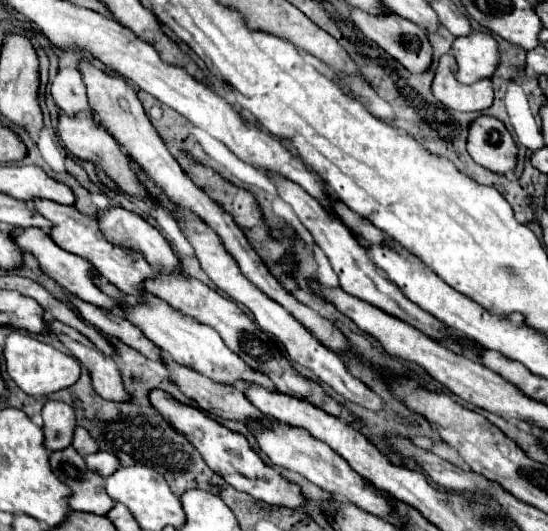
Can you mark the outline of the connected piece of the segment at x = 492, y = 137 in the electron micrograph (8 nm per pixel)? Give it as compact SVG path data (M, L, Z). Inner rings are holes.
M480 115L468 129L468 153L478 165L494 173L506 173L516 165L518 149L502 121Z

